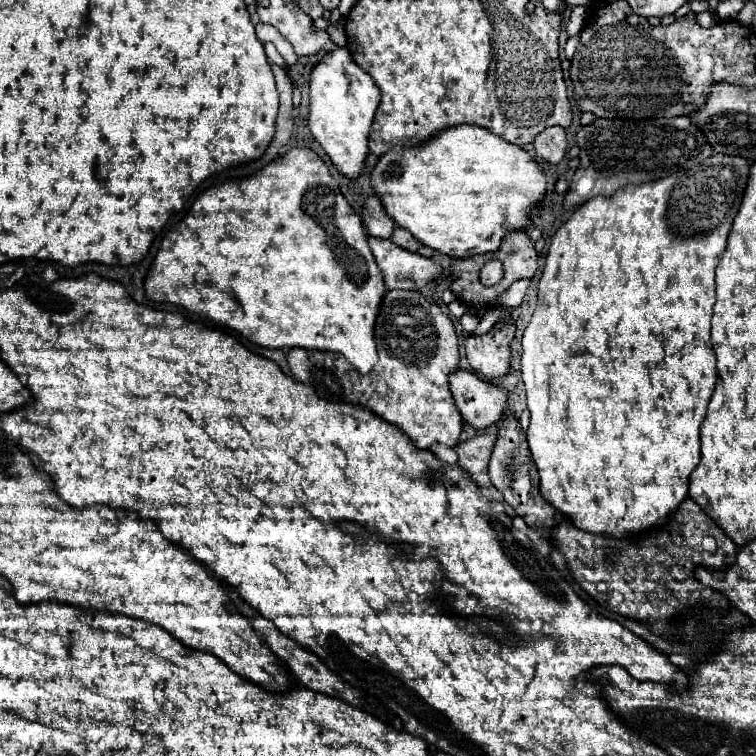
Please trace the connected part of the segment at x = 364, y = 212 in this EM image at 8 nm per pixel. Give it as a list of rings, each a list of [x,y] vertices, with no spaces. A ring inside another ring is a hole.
[[[369,195],[365,199],[365,205],[361,209],[361,221],[365,227],[365,233],[371,237],[381,237],[381,239],[389,239],[395,223],[387,217],[387,213],[383,211],[381,201],[375,195]]]

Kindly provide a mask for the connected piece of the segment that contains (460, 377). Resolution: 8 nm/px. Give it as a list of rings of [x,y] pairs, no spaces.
[[[457,369],[449,375],[455,405],[465,423],[485,429],[503,417],[507,391],[481,381],[475,373]]]

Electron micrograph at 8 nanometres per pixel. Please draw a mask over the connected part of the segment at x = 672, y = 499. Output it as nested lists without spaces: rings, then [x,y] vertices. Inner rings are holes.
[[[711,155],[707,161],[697,165],[697,177],[691,173],[677,173],[653,183],[639,183],[637,187],[623,187],[611,197],[593,197],[557,229],[551,239],[543,275],[539,279],[535,313],[523,333],[521,345],[521,371],[527,389],[527,407],[531,411],[531,425],[527,429],[527,441],[541,477],[541,493],[573,523],[591,533],[605,533],[621,537],[625,533],[641,533],[649,527],[665,523],[667,515],[687,497],[689,473],[697,467],[701,457],[699,427],[707,411],[707,403],[713,395],[717,369],[715,351],[711,345],[711,311],[715,305],[715,267],[725,251],[727,235],[737,215],[745,183],[747,183],[749,161],[731,155]]]

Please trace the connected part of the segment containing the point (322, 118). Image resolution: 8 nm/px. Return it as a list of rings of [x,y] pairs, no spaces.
[[[335,45],[335,51],[329,51],[309,75],[309,117],[307,125],[315,141],[325,149],[333,165],[347,177],[357,177],[361,165],[369,153],[367,137],[373,123],[373,115],[379,105],[379,89],[373,79],[353,61],[351,53]]]

